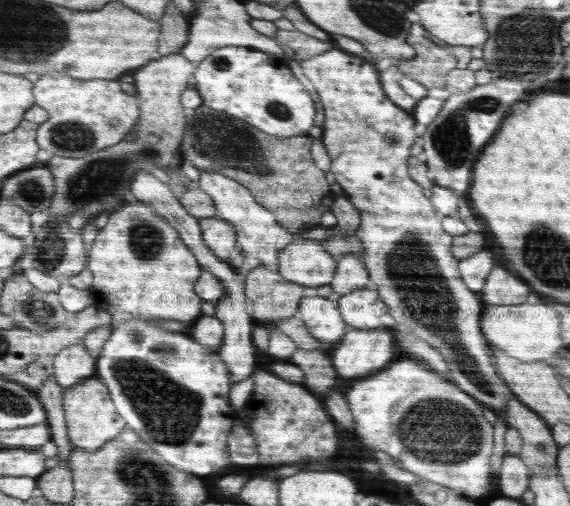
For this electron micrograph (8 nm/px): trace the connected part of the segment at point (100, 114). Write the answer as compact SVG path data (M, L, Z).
M52 72L34 83L34 97L48 112L48 119L38 125L38 144L63 158L83 158L121 143L140 117L136 96L122 92L119 80L79 80Z

